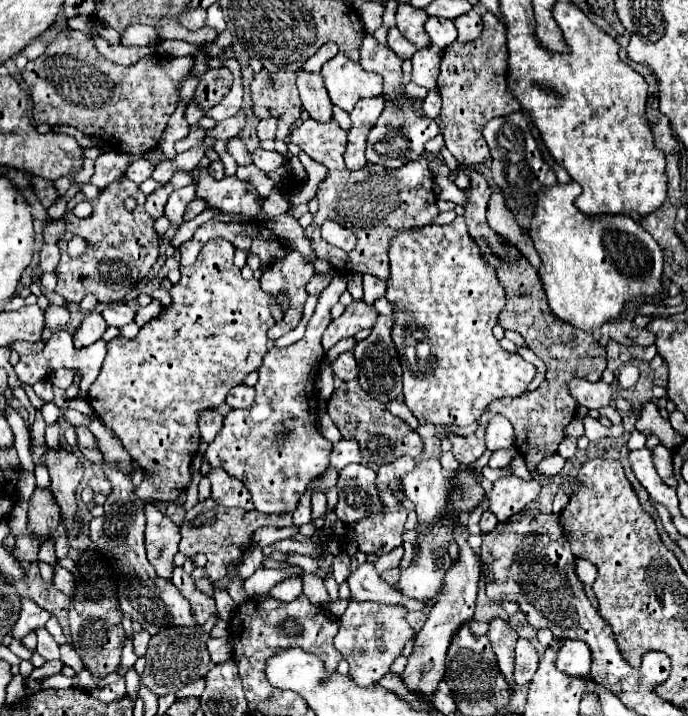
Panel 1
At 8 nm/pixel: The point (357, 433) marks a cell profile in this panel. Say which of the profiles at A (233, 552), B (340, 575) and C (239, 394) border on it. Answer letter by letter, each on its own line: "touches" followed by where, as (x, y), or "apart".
A: apart
B: apart
C: apart

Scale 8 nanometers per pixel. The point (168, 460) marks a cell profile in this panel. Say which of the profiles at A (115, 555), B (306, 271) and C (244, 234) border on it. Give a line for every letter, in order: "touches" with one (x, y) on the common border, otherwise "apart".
A: touches (137, 495)
B: touches (263, 288)
C: touches (205, 244)

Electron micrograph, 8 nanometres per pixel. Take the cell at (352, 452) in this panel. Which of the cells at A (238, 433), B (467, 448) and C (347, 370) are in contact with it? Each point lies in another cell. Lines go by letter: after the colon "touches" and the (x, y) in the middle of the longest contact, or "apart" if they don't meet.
A: touches (330, 454)
B: apart
C: apart

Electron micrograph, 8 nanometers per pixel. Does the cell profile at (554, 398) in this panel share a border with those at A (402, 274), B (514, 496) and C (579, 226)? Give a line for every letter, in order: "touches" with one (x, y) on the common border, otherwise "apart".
A: touches (484, 259)
B: touches (539, 481)
C: touches (556, 315)

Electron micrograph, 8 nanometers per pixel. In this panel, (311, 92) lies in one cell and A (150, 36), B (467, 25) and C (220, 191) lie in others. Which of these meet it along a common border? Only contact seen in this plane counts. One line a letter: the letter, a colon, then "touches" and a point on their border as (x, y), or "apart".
A: apart
B: apart
C: apart

